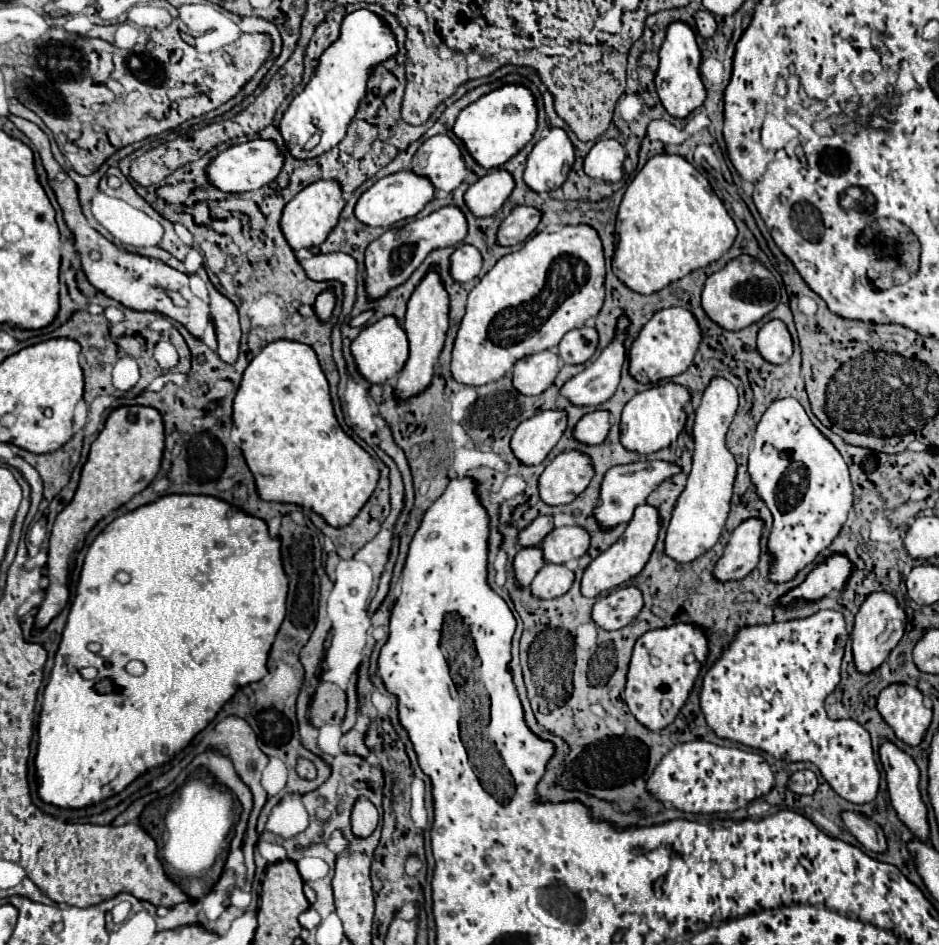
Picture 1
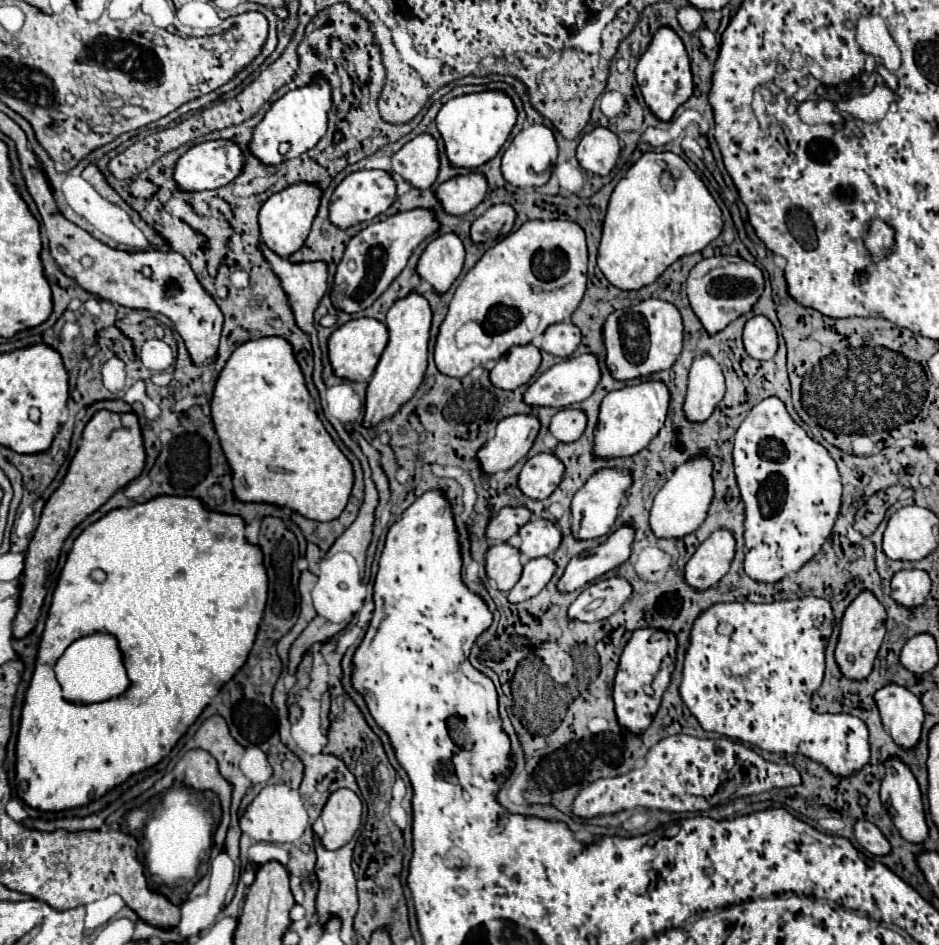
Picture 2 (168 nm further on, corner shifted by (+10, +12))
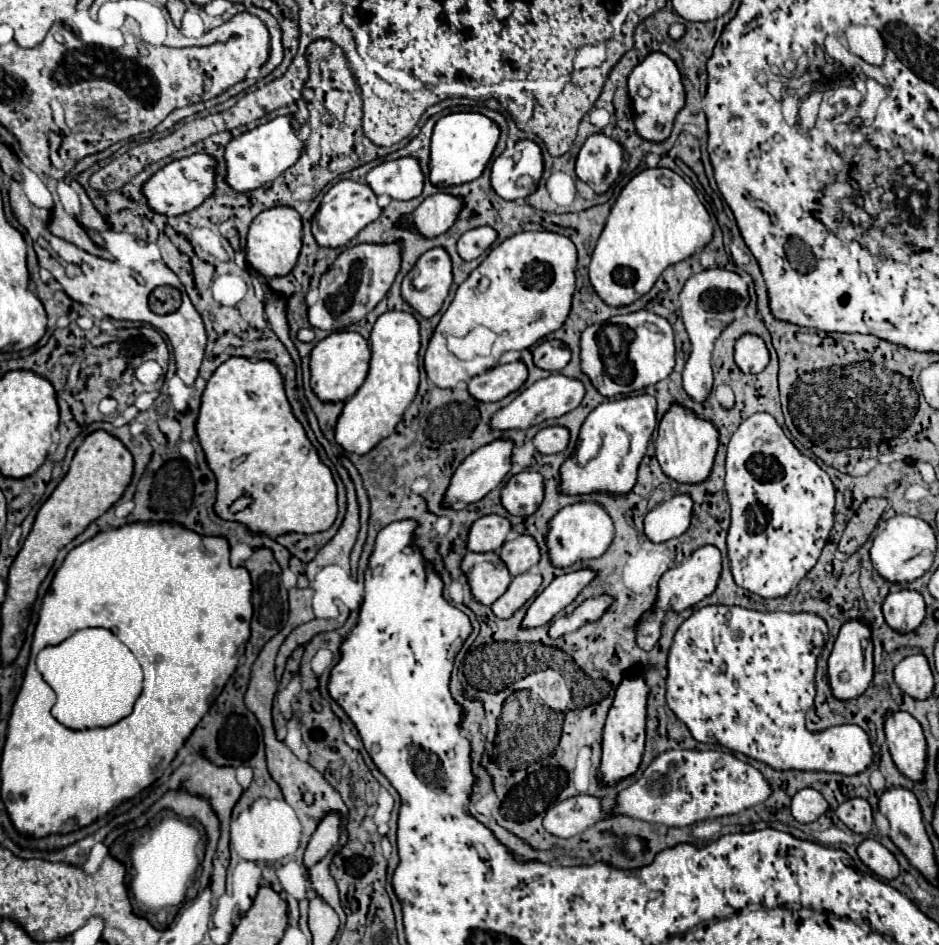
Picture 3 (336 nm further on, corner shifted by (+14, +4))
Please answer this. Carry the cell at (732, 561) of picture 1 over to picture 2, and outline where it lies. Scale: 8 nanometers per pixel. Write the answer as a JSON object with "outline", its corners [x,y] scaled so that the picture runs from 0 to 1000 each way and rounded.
{"outline":[[[773,560],[760,562],[735,589],[728,600],[728,615],[739,623],[756,623],[777,602],[782,589],[782,568]]]}

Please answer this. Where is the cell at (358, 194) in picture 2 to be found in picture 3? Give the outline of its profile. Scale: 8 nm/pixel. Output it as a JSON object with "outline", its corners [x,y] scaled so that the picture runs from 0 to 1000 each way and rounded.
{"outline":[[[364,189],[360,192],[343,211],[341,221],[337,223],[332,232],[332,247],[343,261],[364,261],[368,259],[375,251],[381,249],[390,238],[400,234],[405,230],[407,221],[400,215],[398,202],[390,194],[381,194],[375,189]]]}

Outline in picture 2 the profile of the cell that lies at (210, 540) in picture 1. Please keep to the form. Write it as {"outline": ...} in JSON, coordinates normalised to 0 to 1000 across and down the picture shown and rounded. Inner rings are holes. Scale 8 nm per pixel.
{"outline":[[[173,524],[173,526],[166,526],[158,532],[149,532],[149,534],[141,534],[141,537],[132,537],[132,539],[121,539],[121,541],[113,543],[106,551],[92,558],[85,564],[85,568],[79,572],[77,583],[72,585],[70,598],[64,606],[62,619],[58,623],[49,663],[47,663],[47,670],[45,670],[45,687],[40,687],[38,708],[36,708],[32,727],[28,731],[28,740],[26,740],[26,748],[23,748],[23,761],[21,761],[21,774],[19,774],[19,786],[17,786],[17,839],[19,839],[19,843],[30,854],[38,854],[43,858],[79,856],[79,854],[87,854],[87,852],[92,852],[100,846],[106,846],[117,835],[130,831],[136,822],[170,807],[185,793],[185,788],[200,774],[200,769],[213,759],[213,754],[226,742],[226,738],[234,731],[234,727],[241,721],[245,721],[251,714],[251,710],[262,702],[262,695],[264,695],[264,691],[271,683],[271,674],[273,674],[273,668],[275,668],[275,661],[277,661],[277,655],[279,655],[279,649],[281,649],[283,625],[285,625],[285,611],[283,611],[283,602],[279,598],[279,585],[277,585],[275,577],[266,577],[262,572],[260,549],[251,547],[251,545],[236,545],[236,543],[219,541],[215,537],[215,532],[207,526],[177,526],[177,524]],[[100,602],[109,602],[113,606],[113,615],[102,617],[96,611],[96,606]],[[102,668],[115,668],[115,670],[126,674],[126,683],[134,693],[138,727],[132,735],[117,740],[117,742],[98,744],[98,746],[72,744],[66,738],[66,733],[62,731],[62,721],[60,721],[60,714],[58,714],[58,702],[77,678],[81,678],[89,672],[102,670]]]}

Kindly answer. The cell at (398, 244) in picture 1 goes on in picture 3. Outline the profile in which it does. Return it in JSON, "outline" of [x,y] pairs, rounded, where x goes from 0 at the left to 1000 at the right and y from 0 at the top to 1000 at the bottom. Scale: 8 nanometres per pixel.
{"outline":[[[420,255],[407,259],[383,257],[364,266],[351,280],[349,289],[345,289],[345,293],[341,295],[341,316],[328,327],[332,346],[362,350],[390,335],[409,316],[420,299],[422,289],[426,287],[426,263],[428,259]]]}

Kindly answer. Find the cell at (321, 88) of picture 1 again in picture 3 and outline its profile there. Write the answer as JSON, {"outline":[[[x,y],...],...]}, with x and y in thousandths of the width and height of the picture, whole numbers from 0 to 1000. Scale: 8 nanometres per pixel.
{"outline":[[[298,122],[285,130],[275,132],[268,139],[258,141],[256,145],[247,147],[241,156],[241,177],[243,185],[241,192],[251,202],[268,202],[277,196],[292,192],[296,185],[300,185],[305,179],[309,179],[326,158],[326,151],[317,145],[315,137],[315,122]]]}

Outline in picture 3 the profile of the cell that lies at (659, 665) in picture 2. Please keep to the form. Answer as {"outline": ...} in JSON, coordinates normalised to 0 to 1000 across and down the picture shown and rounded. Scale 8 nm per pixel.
{"outline":[[[671,710],[662,716],[660,725],[656,727],[654,744],[647,752],[645,769],[643,769],[643,786],[641,786],[641,826],[654,831],[656,826],[677,818],[684,795],[686,795],[686,776],[688,776],[688,746],[690,746],[692,727],[688,725],[688,710]]]}

